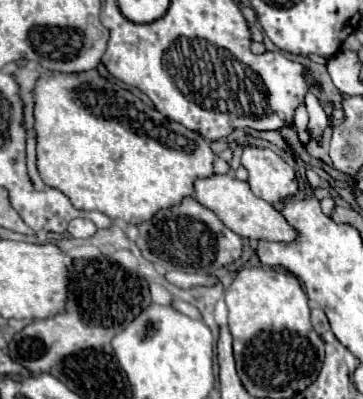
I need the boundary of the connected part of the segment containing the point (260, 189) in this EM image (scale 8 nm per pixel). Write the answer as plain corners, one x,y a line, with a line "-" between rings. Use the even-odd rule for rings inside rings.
248,146
240,156
248,170
248,184
252,192
266,202
282,202
298,192
294,170
270,148

